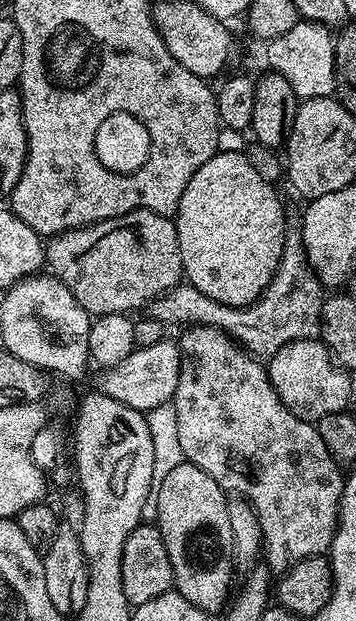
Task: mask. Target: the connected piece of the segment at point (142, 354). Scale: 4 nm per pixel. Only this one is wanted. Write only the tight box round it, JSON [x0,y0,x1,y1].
[101,341,182,412]

